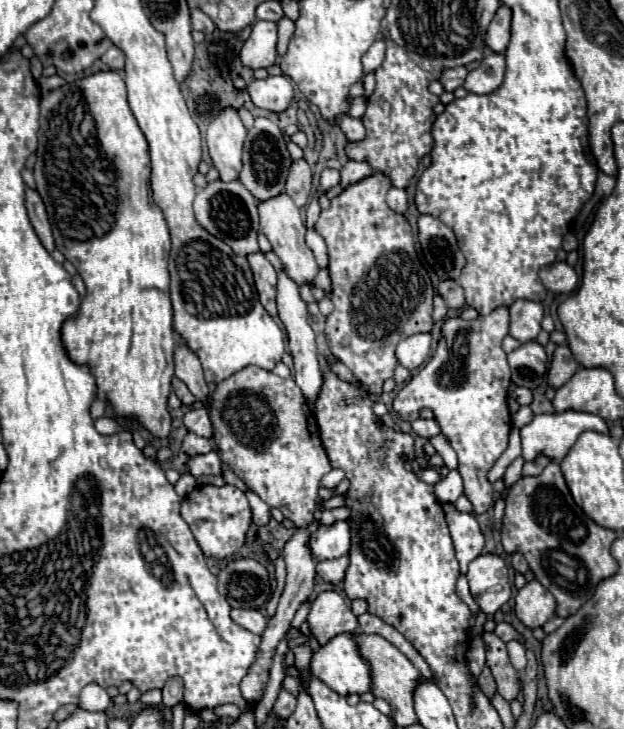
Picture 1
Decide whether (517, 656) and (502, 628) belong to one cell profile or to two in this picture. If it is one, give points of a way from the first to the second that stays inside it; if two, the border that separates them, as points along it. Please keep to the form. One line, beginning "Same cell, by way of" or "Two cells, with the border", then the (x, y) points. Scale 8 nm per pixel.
Two cells, with the border (506, 643), (510, 642), (511, 640), (518, 640), (519, 642), (523, 643)

